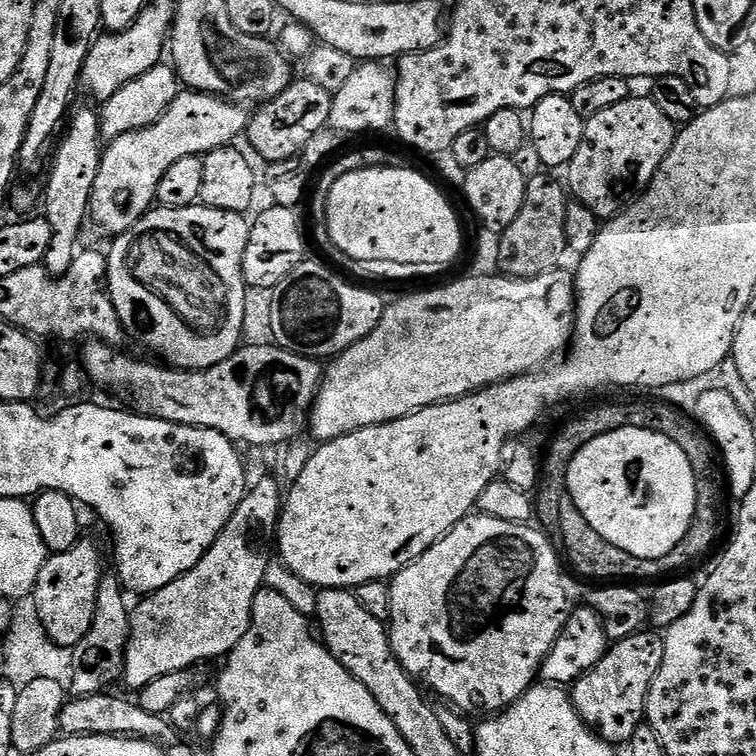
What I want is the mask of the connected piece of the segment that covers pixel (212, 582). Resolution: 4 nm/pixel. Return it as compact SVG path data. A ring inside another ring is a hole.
M272 478L260 479L245 493L242 502L230 518L230 522L222 530L222 534L210 546L210 550L184 576L179 576L170 586L145 595L140 605L130 612L128 645L124 655L123 687L141 690L155 679L163 675L174 674L176 671L191 669L199 660L212 660L215 656L227 657L229 652L238 646L242 634L252 621L252 603L260 589L265 587L264 575L271 561L270 548L274 546L276 531L283 503L282 488Z

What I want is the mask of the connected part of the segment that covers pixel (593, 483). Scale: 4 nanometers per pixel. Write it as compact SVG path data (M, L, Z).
M619 428L610 434L602 434L572 459L567 461L568 492L567 499L574 502L574 506L598 530L610 546L618 546L618 550L626 550L633 561L657 560L670 554L686 538L692 525L692 519L698 507L696 501L696 483L698 477L692 468L692 460L666 434L656 432L653 428Z

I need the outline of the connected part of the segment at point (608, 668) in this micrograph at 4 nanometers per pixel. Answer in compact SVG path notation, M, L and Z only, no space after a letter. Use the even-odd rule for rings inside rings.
M641 630L615 641L604 657L571 685L572 705L585 724L613 746L627 745L634 730L646 720L648 691L662 666L664 637L659 631Z

